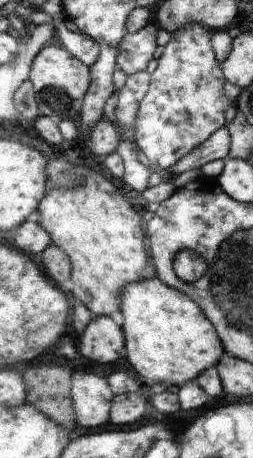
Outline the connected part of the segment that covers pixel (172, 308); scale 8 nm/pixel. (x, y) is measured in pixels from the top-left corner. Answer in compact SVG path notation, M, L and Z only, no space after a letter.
M154 275L152 278L142 279L140 282L128 285L127 288L124 288L122 297L119 318L123 322L121 325L126 331L127 337L125 356L136 372L144 378L181 387L188 381L194 381L200 373L206 372L206 368L210 369L212 365L218 364L220 356L225 352L223 341L199 303L188 298L187 294L174 287L169 287Z

